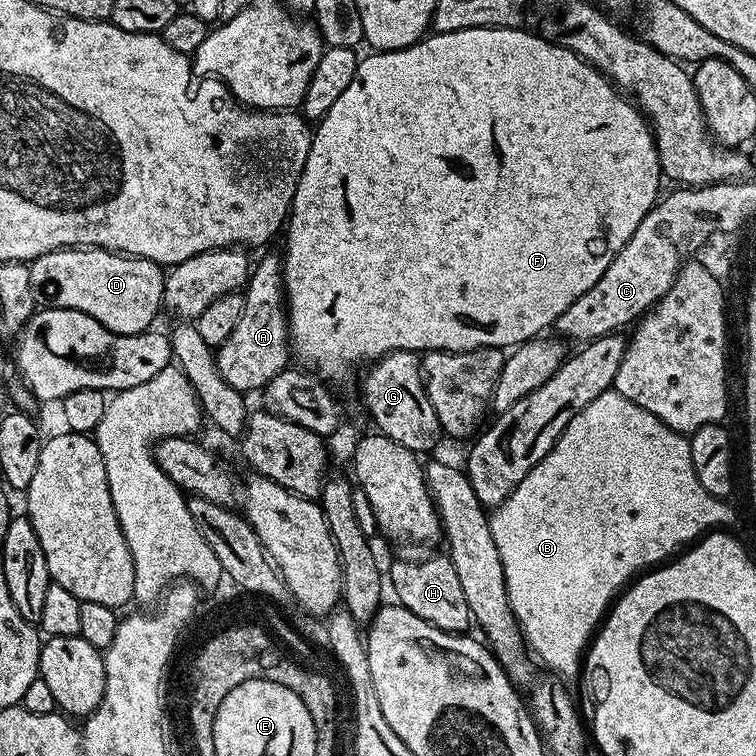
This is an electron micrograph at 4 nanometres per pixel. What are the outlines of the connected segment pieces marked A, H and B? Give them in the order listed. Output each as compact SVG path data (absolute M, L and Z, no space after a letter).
M279 253L266 254L257 264L255 261L243 297L243 312L238 325L215 351L215 356L221 377L236 391L250 394L266 388L290 362L287 296L284 295L283 259Z
M447 555L404 556L401 560L393 562L392 569L389 572L387 569L386 576L390 581L391 591L392 588L396 591L395 599L403 608L410 610L410 614L418 614L418 618L422 618L426 622L438 626L438 630L442 630L443 632L464 634L473 627L472 611L470 610L470 606L466 606L466 594L462 594L462 585L458 582L458 573L454 570L452 561L448 559Z
M615 390L603 392L598 394L598 398L594 398L594 402L590 402L590 406L586 406L586 410L582 410L568 423L564 433L556 439L556 444L546 454L546 458L542 458L542 462L538 462L538 466L534 466L534 470L530 470L530 474L526 474L526 478L522 478L522 482L518 482L518 486L505 498L503 504L491 513L490 523L494 534L494 546L498 546L498 558L502 558L502 570L506 578L506 594L510 602L510 610L515 614L516 620L524 632L524 638L531 655L535 659L537 656L548 667L545 669L549 673L565 678L564 676L572 676L575 672L577 675L581 671L586 649L589 647L598 625L605 619L610 605L617 599L621 589L637 573L667 561L677 550L683 549L689 542L703 537L709 530L716 530L721 526L732 524L730 517L733 505L727 499L710 494L706 490L706 486L702 486L702 482L698 482L698 474L694 474L694 462L690 458L688 441L689 437L685 433L676 432L670 426L666 426L658 418L654 418L654 414L642 410L642 406L634 406L634 402L630 402L630 398L622 398L622 394L618 394Z

